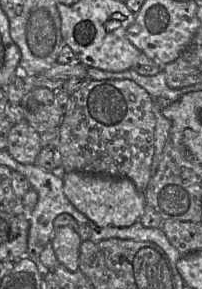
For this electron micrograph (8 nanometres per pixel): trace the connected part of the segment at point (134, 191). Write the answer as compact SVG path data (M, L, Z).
M71 171L63 176L63 190L70 202L99 227L129 227L144 213L146 198L128 178Z

